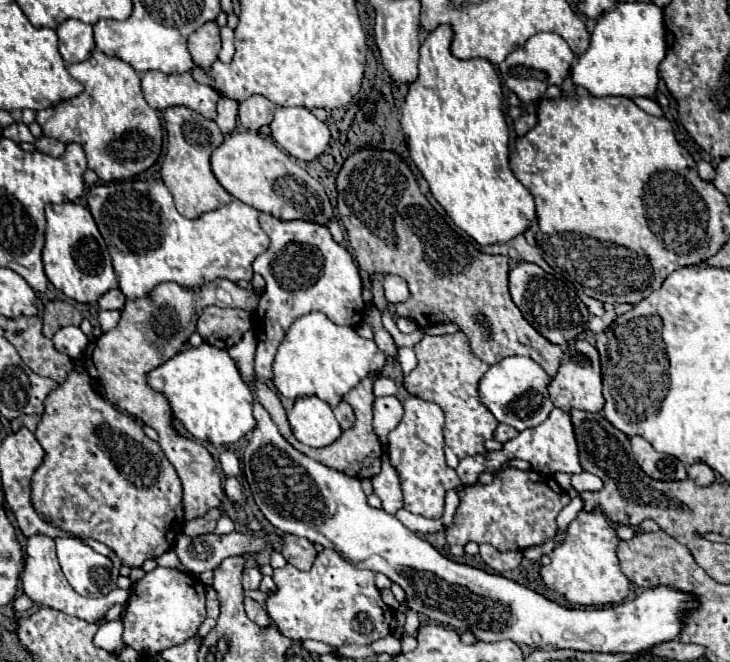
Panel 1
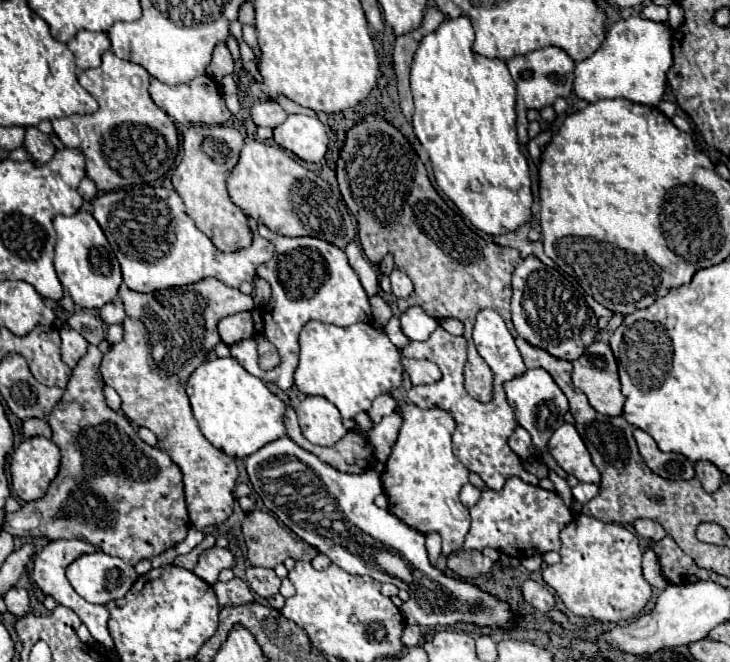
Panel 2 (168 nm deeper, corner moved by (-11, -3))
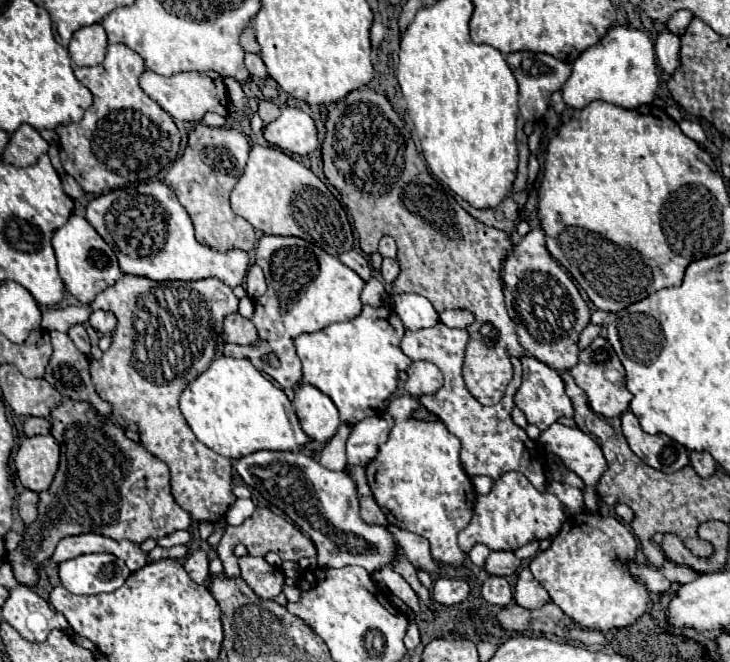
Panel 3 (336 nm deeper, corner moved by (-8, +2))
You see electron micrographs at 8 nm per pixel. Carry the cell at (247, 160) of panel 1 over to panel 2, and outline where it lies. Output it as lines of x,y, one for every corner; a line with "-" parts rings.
258,140
246,142
228,176
228,192
232,202
240,206
244,214
254,216
282,236
316,236
342,250
356,236
344,200
332,192
328,182
290,158
290,154
278,146

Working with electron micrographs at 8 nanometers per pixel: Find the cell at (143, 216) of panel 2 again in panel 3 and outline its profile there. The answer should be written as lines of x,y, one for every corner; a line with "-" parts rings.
161,181
137,183
95,197
87,205
87,221
115,251
123,273
149,277
153,281
199,281
217,277
233,289
243,283
249,269
249,255
245,251
219,253
199,245
187,211
177,195

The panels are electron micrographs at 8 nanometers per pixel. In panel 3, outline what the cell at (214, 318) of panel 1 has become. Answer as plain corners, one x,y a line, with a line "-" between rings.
233,313
223,323
223,339
235,345
255,345
259,337
257,337
257,329
249,319
241,317
239,313

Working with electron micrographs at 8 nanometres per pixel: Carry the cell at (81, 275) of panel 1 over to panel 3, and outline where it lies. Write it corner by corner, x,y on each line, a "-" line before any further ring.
71,215
69,221
53,233
53,249
63,283
83,305
89,305
97,293
101,293
123,277
113,249
99,237
99,233
89,225
85,217

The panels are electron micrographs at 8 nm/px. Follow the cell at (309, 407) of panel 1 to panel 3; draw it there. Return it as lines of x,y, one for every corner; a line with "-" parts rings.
301,383
301,387
295,391
293,409
299,417
301,429
313,441
319,443
329,441
341,425
339,411
333,405
333,401
323,391
309,383

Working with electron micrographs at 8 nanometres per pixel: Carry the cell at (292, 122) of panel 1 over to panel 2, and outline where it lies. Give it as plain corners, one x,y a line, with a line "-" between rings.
290,114
274,128
274,140
304,162
320,162
328,152
326,126
306,114

